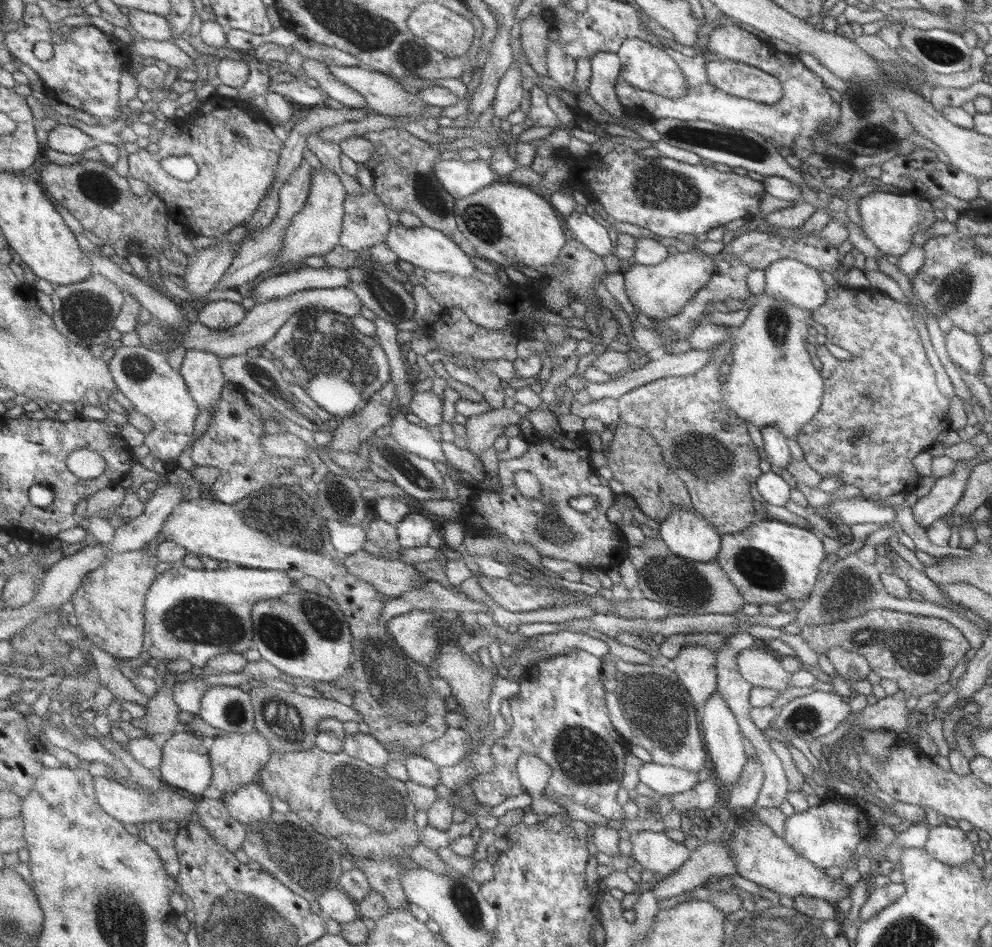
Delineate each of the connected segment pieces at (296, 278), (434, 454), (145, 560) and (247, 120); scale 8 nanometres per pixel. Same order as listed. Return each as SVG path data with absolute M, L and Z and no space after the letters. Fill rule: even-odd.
M302 266L300 269L282 275L270 277L254 287L256 300L282 298L295 292L319 288L342 288L351 286L352 277L349 270L336 267L312 268Z
M398 412L395 416L391 423L391 435L412 454L436 462L449 462L443 447L444 441L438 440L428 426L423 428L410 422L406 414Z
M148 547L133 552L110 555L110 559L104 565L88 574L82 587L73 596L74 614L78 618L78 624L86 630L87 637L96 646L113 654L116 658L131 659L144 654L144 644L146 643L146 601L148 601L147 597L150 588L159 576L158 564L160 564L159 550L152 554Z
M214 94L212 98L210 98L210 100L204 104L196 104L195 109L196 110L194 112L188 114L185 118L178 120L173 119L174 123L178 127L177 132L174 132L174 130L171 130L169 127L166 128L165 132L160 134L161 140L159 141L157 147L148 147L129 156L129 165L131 166L130 176L138 178L138 180L143 180L148 185L151 185L157 195L162 197L164 202L168 204L169 216L182 225L186 231L189 230L193 234L210 237L212 239L220 238L222 233L232 232L232 230L234 230L234 228L237 226L246 225L246 223L252 222L256 213L260 211L260 205L263 203L263 200L265 200L265 198L271 194L271 190L275 187L275 184L277 184L276 169L278 169L280 158L282 158L285 142L284 140L280 140L280 138L278 138L278 134L274 132L274 123L269 118L261 116L259 110L256 107L254 107L252 104L243 103L239 98L222 98L220 95ZM172 156L190 156L191 158L194 158L194 160L198 162L198 166L200 166L200 173L198 173L198 176L192 180L192 182L186 182L176 178L175 176L172 176L170 173L167 173L166 170L162 168L162 161Z

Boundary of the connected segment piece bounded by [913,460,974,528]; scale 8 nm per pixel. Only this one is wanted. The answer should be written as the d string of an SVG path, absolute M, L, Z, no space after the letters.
M961 460L955 461L955 469L948 476L936 479L928 495L917 500L913 515L920 526L926 528L950 514L966 488L973 467Z

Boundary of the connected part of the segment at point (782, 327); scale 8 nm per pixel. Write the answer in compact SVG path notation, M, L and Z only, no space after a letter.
M762 293L758 296L756 304L752 309L750 309L750 313L746 317L744 323L736 328L733 327L733 345L731 348L731 355L734 359L732 364L730 364L730 373L727 374L727 380L725 383L722 383L721 386L721 399L724 401L725 406L729 408L738 418L746 422L750 422L750 424L754 424L754 426L758 426L758 428L762 429L765 426L773 426L776 430L779 430L786 438L790 438L790 440L797 440L797 434L804 428L804 425L817 413L819 406L821 405L821 398L824 394L824 379L821 375L821 372L818 372L816 368L812 365L812 349L807 344L808 328L813 326L813 317L812 312L808 310L802 310L797 306L792 306L785 302L785 300L772 300L767 294Z

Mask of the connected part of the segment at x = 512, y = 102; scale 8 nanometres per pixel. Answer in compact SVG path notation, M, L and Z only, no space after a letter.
M513 60L508 71L498 82L491 107L494 110L494 117L499 118L505 124L508 116L519 109L522 96L526 94L522 88L522 80L524 80L524 76Z

